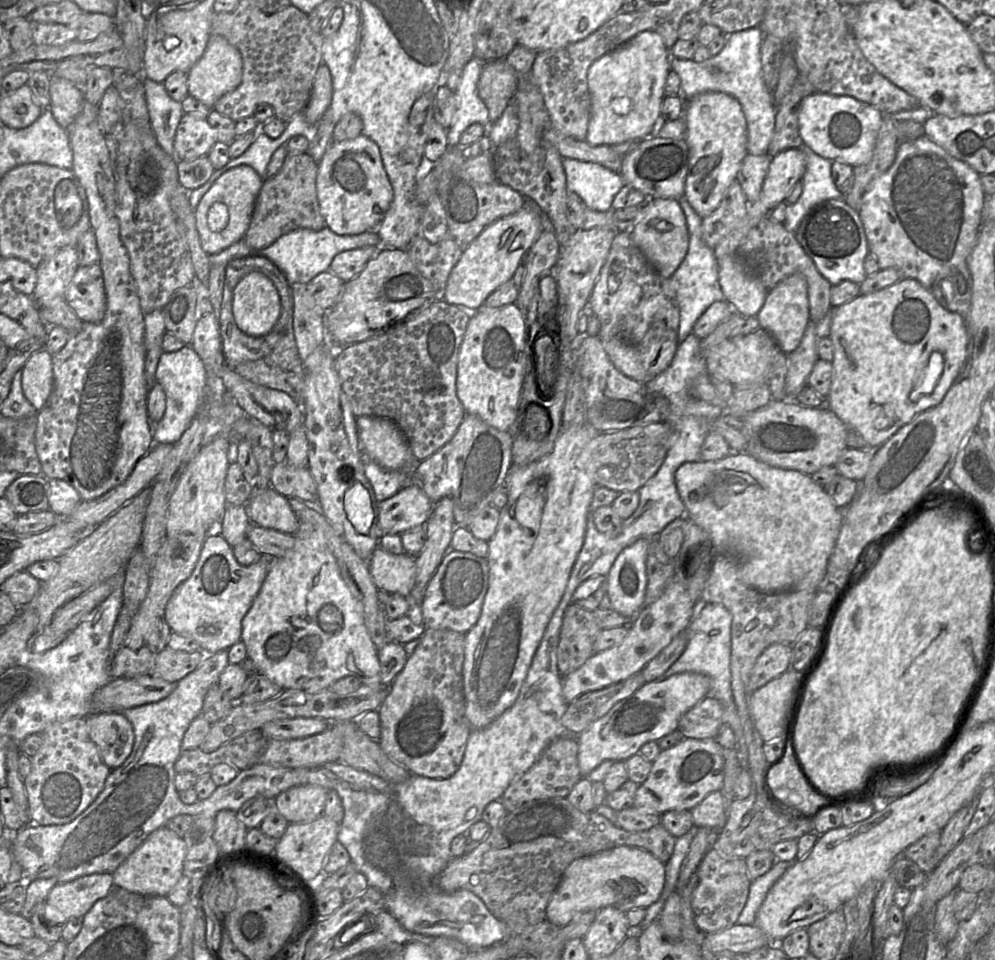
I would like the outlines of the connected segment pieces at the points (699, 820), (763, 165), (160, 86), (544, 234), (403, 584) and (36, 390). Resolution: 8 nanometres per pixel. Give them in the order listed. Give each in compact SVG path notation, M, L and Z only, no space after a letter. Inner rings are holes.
M720 790L710 792L697 806L692 808L690 812L695 827L720 830L727 819L724 799Z
M748 153L743 159L737 180L748 202L758 200L771 160L766 153L762 155Z
M143 78L150 123L160 147L176 158L174 137L184 113L181 102L171 98L163 82Z
M543 229L528 251L528 268L519 289L516 304L525 314L540 279L549 275L549 270L559 258L560 245L552 230Z
M378 546L368 560L368 567L378 590L410 596L417 577L416 557L406 552L393 554Z
M45 348L34 352L22 370L22 390L27 400L39 412L48 400L54 384L53 355Z

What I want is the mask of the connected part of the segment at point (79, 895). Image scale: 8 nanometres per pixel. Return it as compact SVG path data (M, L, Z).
M95 873L70 882L57 883L45 901L47 905L60 911L67 920L83 917L96 901L108 895L113 886L113 874Z

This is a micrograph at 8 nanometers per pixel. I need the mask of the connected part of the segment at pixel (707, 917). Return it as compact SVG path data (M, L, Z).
M710 848L700 861L696 871L696 887L691 896L694 921L704 934L715 933L737 924L738 917L748 899L751 880L744 858L723 858Z

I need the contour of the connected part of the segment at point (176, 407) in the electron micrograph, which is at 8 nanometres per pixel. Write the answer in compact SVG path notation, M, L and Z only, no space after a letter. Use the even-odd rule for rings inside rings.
M184 345L174 352L162 351L155 373L155 381L162 386L165 392L166 408L163 417L154 424L155 443L174 444L180 439L198 413L203 400L206 378L203 361L190 345Z

